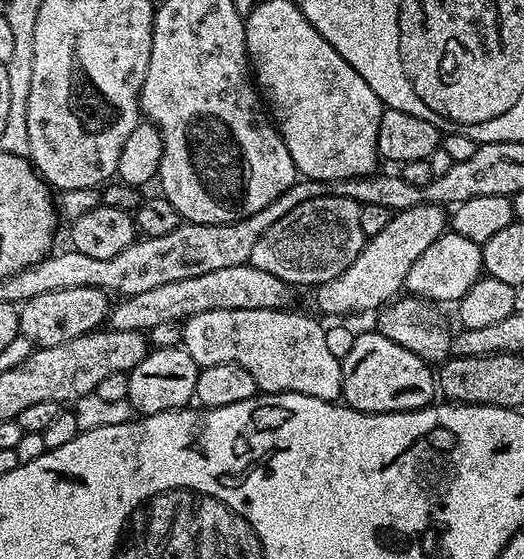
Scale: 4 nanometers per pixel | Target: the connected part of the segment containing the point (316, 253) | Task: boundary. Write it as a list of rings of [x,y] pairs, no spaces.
[[[346,197],[307,199],[307,203],[299,203],[295,211],[287,211],[279,223],[263,231],[263,239],[255,243],[248,264],[294,287],[326,285],[331,279],[343,275],[365,246],[367,238],[363,227],[359,227],[360,210],[356,201]]]

